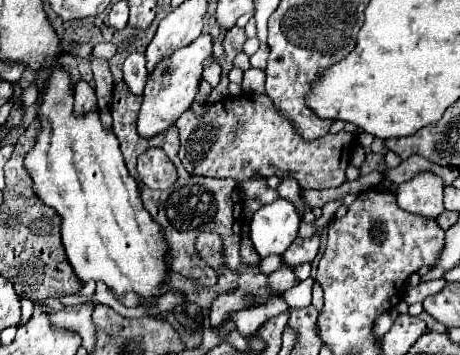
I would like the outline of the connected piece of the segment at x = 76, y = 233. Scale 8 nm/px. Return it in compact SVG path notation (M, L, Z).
M55 70L49 78L47 92L43 96L43 106L39 110L39 120L43 130L37 136L37 142L27 154L25 168L33 178L35 194L61 216L61 238L67 252L67 260L71 262L75 274L83 280L103 280L117 294L135 290L141 296L141 304L151 304L153 296L159 296L159 286L165 278L169 266L163 256L167 252L167 244L163 242L163 232L151 220L149 212L143 208L137 182L129 176L119 142L113 132L103 130L99 114L89 112L85 116L73 116L73 86L69 84L69 76L63 70Z

